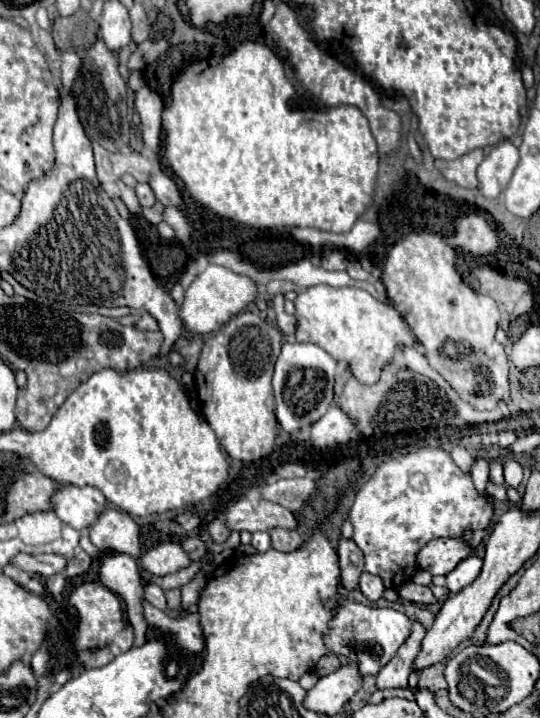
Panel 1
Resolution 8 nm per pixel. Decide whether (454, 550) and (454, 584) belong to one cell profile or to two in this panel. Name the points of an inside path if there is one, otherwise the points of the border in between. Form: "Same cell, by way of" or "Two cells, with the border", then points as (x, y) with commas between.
Two cells, with the border (446, 576), (450, 571), (452, 571), (454, 567), (456, 567), (458, 563), (460, 563), (462, 559), (465, 559), (468, 555), (471, 555), (473, 552)

